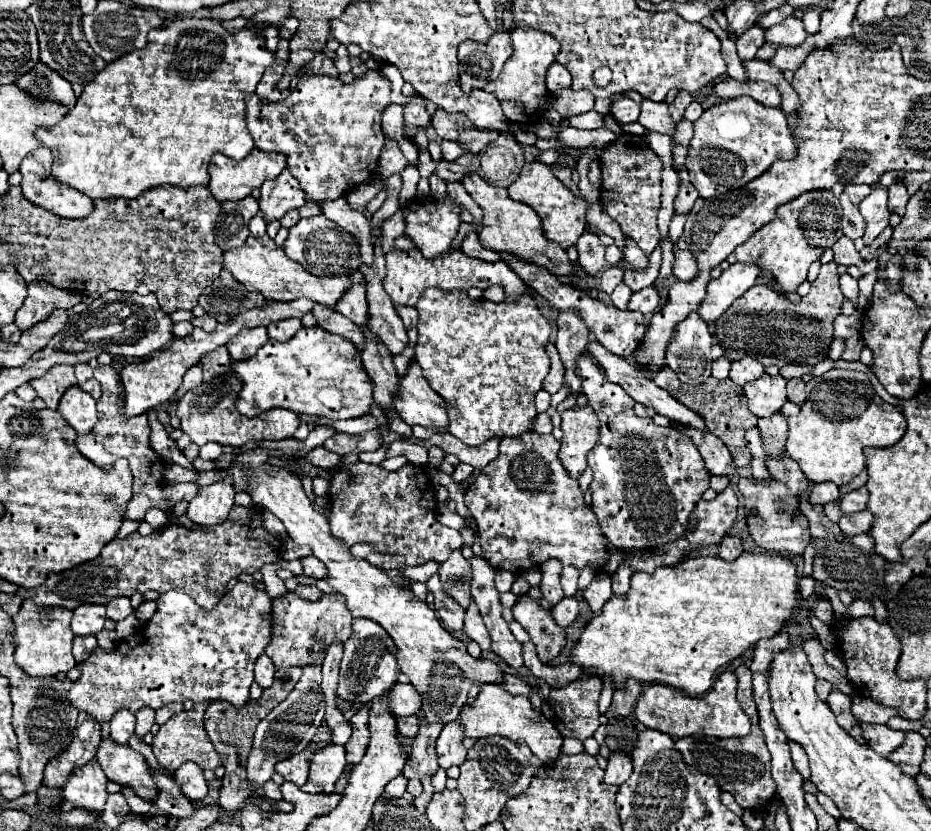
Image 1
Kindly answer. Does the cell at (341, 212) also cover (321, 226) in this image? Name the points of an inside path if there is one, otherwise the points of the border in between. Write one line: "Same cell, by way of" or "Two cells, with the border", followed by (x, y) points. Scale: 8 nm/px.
Two cells, with the border (321, 213), (328, 220), (335, 222), (340, 228), (343, 228), (355, 237), (356, 244), (359, 244), (361, 264)

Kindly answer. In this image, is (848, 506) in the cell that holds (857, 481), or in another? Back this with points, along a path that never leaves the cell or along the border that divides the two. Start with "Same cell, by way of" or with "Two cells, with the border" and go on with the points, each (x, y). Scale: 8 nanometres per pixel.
Two cells, with the border (843, 495), (849, 494), (850, 492), (855, 492), (856, 490), (858, 490), (858, 488), (861, 488), (862, 486), (866, 485)

